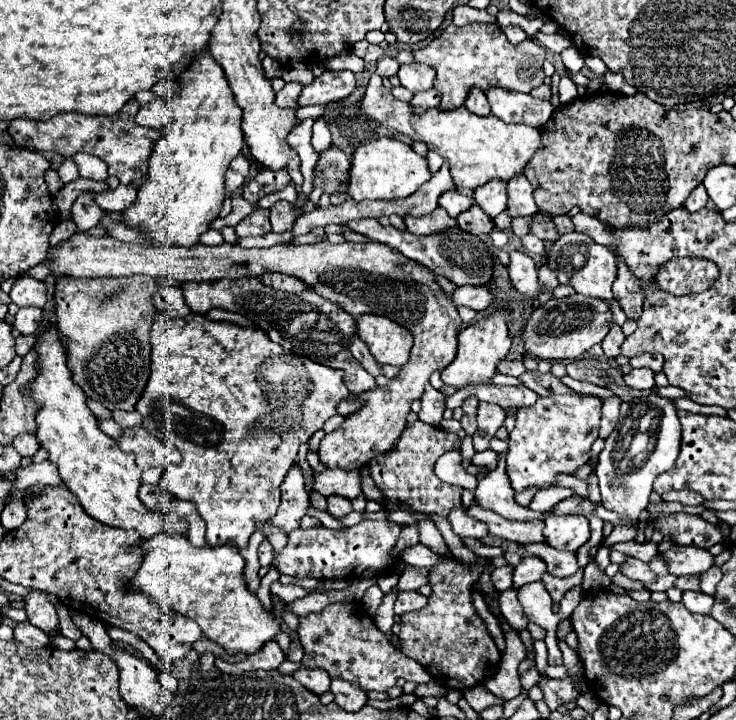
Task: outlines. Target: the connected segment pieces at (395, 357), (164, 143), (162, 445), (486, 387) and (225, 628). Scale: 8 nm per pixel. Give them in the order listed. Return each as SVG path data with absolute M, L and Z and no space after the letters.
M362 314L356 320L356 332L380 364L406 364L414 336L404 326L376 314Z
M204 50L196 60L190 64L190 68L180 76L180 90L170 92L170 104L174 110L174 122L168 128L168 132L160 138L156 144L152 156L148 158L148 180L144 186L138 188L138 198L130 208L122 212L122 222L142 234L148 240L148 246L162 248L168 244L192 248L192 244L198 242L200 234L204 234L210 224L218 218L222 210L222 202L226 198L224 194L224 174L228 170L228 164L232 158L240 154L244 132L240 128L242 124L242 112L236 104L232 90L226 82L226 76L222 68L212 60L210 52Z
M142 426L126 428L122 438L118 438L118 444L124 452L136 454L136 464L140 470L148 470L154 466L166 470L168 466L178 464L182 460L178 448L174 448L170 442L158 440Z
M476 384L476 386L468 386L462 388L458 392L462 396L462 400L466 396L476 396L482 402L490 402L490 404L498 404L504 410L518 410L518 408L526 408L536 404L538 396L528 390L526 386L494 386L494 384Z
M162 532L148 540L140 540L136 548L142 550L144 560L136 570L136 574L130 578L130 582L126 584L126 588L148 596L160 610L172 610L186 618L192 618L202 628L204 638L224 646L228 654L236 654L238 650L254 654L258 648L262 648L268 640L272 640L280 632L280 622L272 614L268 614L262 608L260 600L246 588L244 560L238 548L230 544L220 548L196 548L186 540L186 536L174 532Z

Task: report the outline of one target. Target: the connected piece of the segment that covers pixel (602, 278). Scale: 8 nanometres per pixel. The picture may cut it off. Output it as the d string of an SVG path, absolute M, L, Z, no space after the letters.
M578 232L562 234L548 250L548 268L552 268L560 284L570 284L578 294L600 298L606 302L612 300L612 282L616 280L616 256L602 244L596 244L592 238Z

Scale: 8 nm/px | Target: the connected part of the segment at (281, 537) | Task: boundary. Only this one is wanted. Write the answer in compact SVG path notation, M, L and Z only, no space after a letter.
M266 522L266 524L256 524L256 527L266 534L266 538L270 540L270 544L272 544L272 548L274 548L274 556L278 556L278 552L282 552L284 544L288 544L288 536L286 536L282 530L274 528L270 522Z

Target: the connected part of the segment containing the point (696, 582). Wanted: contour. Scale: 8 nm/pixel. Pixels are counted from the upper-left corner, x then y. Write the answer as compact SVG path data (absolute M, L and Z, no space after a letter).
M682 576L676 580L674 586L680 590L696 590L698 592L700 590L700 576Z

